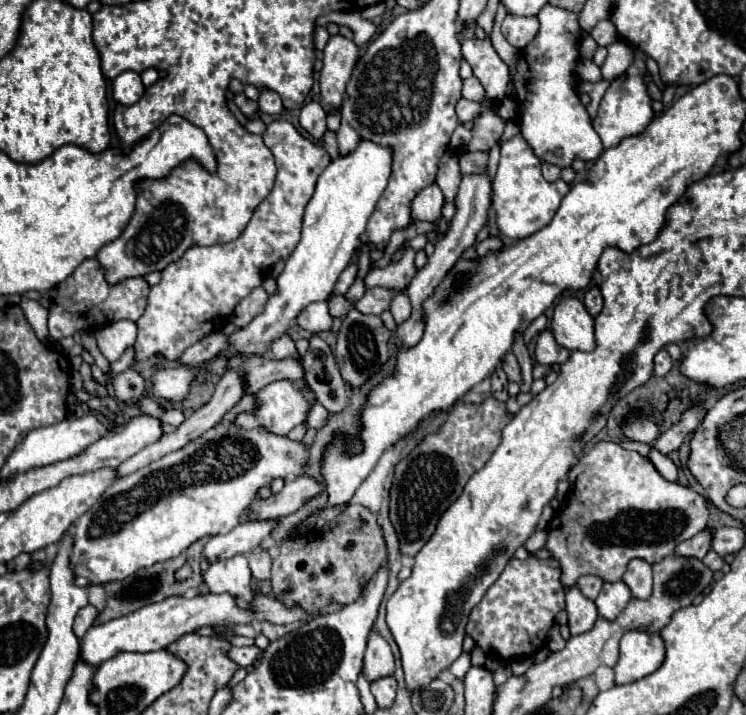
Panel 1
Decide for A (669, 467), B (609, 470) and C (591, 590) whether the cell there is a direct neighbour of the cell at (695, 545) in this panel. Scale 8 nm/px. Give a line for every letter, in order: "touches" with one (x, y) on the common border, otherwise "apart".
A: apart
B: touches (688, 538)
C: apart

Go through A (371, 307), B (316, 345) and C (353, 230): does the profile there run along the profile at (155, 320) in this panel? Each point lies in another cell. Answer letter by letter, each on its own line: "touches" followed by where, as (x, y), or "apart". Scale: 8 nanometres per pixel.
A: apart
B: apart
C: touches (305, 208)

